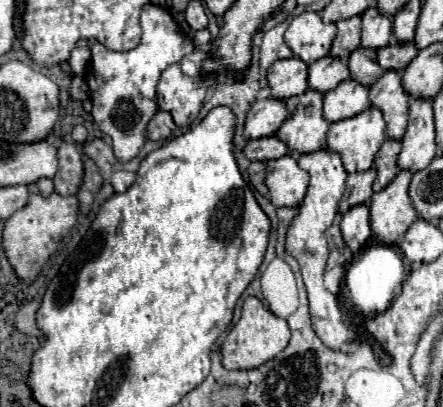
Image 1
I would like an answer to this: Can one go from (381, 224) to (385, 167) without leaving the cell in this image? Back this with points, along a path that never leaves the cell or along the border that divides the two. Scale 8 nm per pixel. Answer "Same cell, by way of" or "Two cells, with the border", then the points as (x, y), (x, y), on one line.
Two cells, with the border (375, 192), (380, 192), (388, 187), (401, 170)

